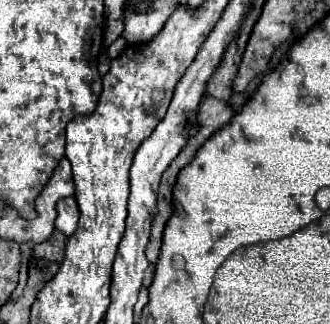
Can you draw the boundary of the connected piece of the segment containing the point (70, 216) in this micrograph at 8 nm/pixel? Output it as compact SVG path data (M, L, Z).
M75 197L61 199L57 203L57 221L55 221L55 227L59 231L63 231L65 235L73 235L77 221L79 221L79 209L77 209Z

